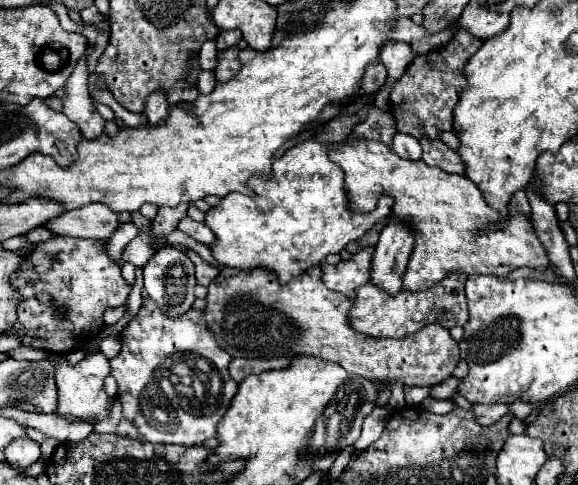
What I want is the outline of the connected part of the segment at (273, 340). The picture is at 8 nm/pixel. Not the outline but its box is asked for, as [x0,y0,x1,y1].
[206,266,460,386]

